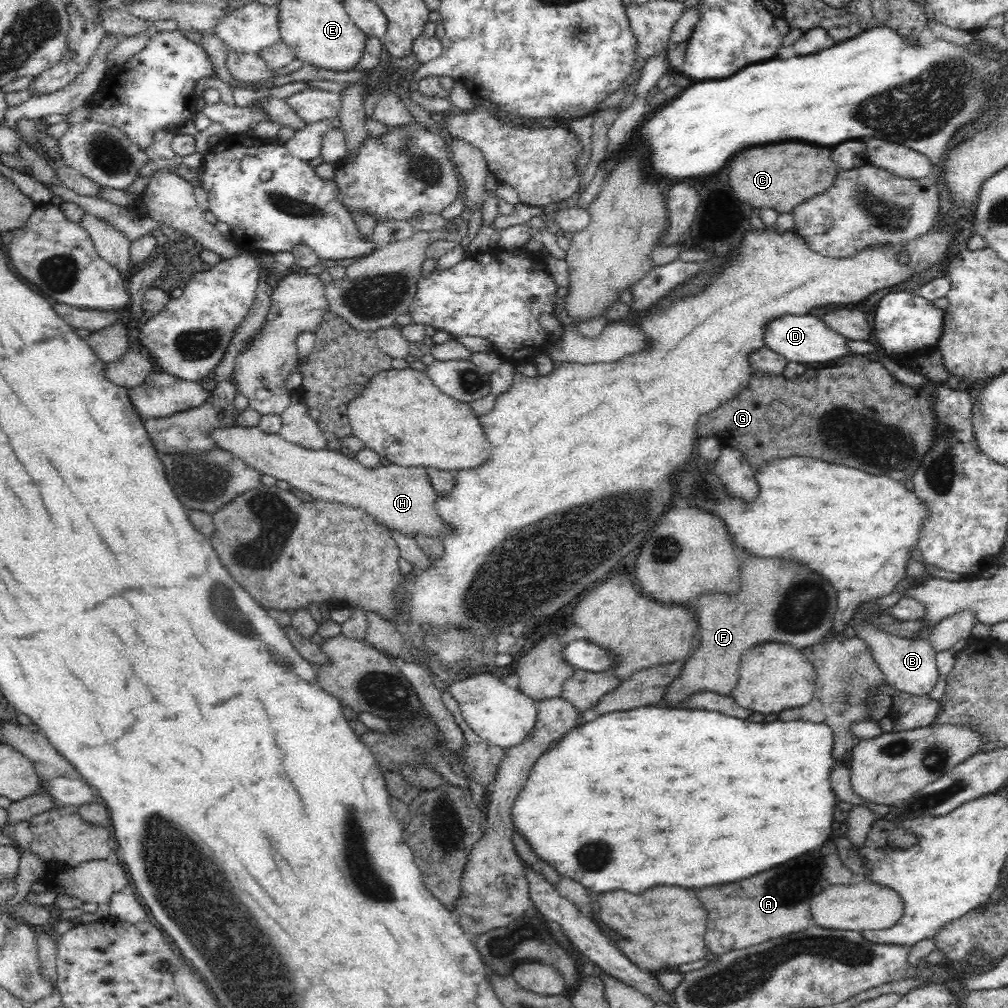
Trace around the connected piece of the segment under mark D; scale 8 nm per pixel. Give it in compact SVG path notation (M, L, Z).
M783 314L782 317L772 320L764 330L764 346L794 363L828 362L828 360L836 361L840 357L847 357L851 354L846 347L847 341L819 318L807 314Z

